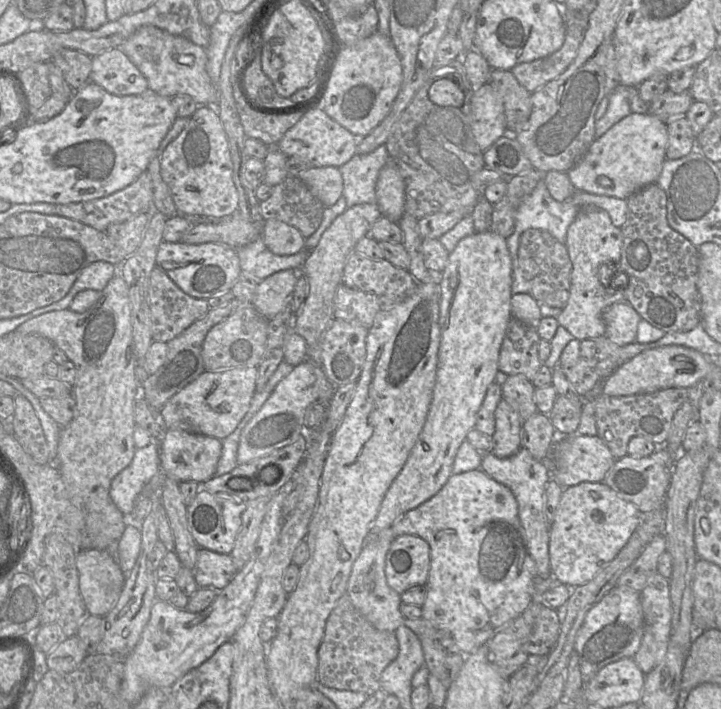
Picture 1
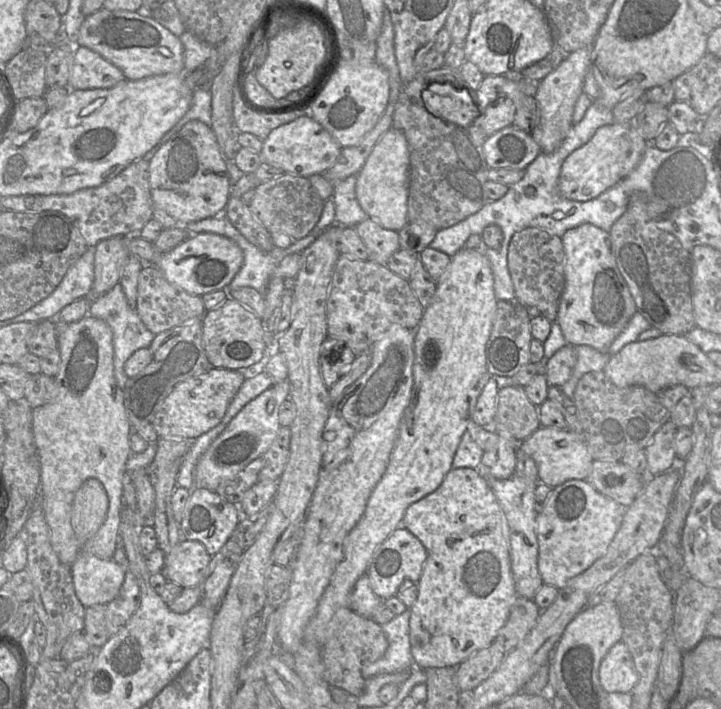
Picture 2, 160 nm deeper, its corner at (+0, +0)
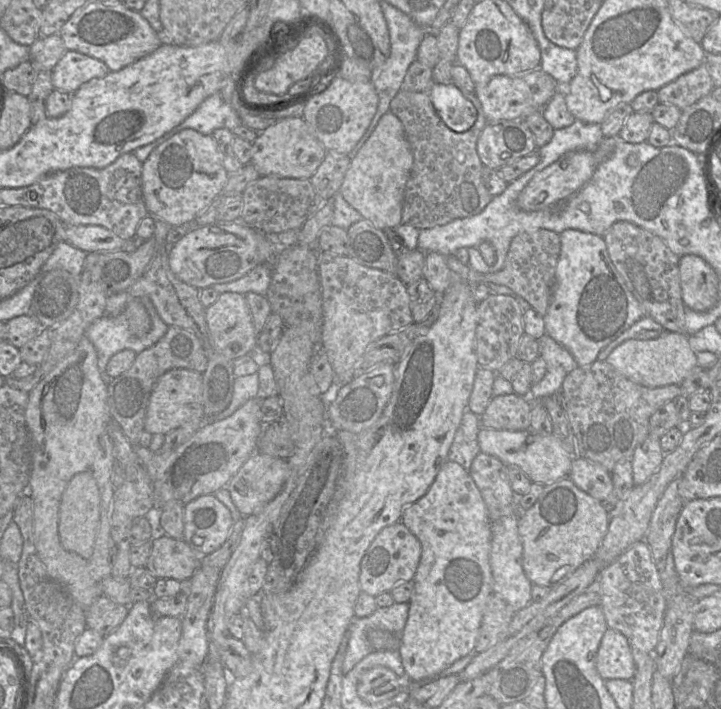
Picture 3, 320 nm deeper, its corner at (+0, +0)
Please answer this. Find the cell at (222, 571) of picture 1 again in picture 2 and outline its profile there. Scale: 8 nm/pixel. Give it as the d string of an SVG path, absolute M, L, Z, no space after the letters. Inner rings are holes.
M183 538L165 554L162 573L168 581L182 588L199 586L211 557L201 542Z

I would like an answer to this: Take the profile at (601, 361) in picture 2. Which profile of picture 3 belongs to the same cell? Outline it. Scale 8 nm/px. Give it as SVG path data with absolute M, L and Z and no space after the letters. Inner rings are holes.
M544 333L538 343L539 356L546 363L546 373L543 379L532 385L529 393L523 396L532 403L546 397L558 396L565 378L578 368L571 353L549 335Z

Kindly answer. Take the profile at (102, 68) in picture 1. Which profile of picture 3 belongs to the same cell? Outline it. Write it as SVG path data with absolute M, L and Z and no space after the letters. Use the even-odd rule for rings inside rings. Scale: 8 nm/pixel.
M67 50L52 69L52 84L55 90L73 94L82 85L110 72L108 66L94 57L75 50Z

